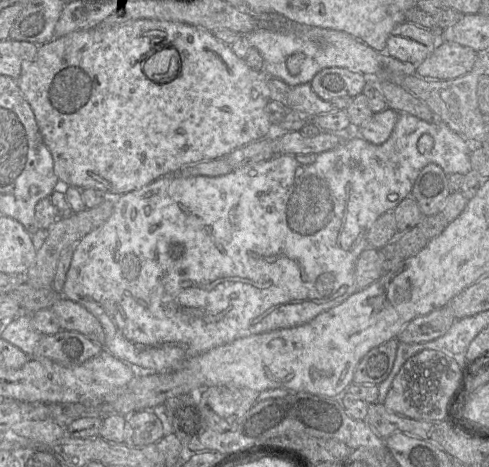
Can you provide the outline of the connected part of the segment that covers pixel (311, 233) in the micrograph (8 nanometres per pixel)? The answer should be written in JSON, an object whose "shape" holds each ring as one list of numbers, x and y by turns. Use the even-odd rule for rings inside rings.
{"shape":[[400,112,391,136,384,143,375,145,359,135,351,135,334,149,318,154,315,162,309,165,298,163,292,155,275,155,264,162,236,168,222,176,162,177,147,186,115,198,112,215,74,246,62,296,79,303,99,320,105,332,104,350,142,373,171,371,195,356,236,339,305,324,320,313,341,304,357,291,354,278,355,263,368,247,367,238,372,225,382,214,393,211,402,200,411,195,420,171,429,163,435,163,447,175,466,175,472,170,471,151,472,144,445,123,430,123],[423,134,433,137,434,146,429,153,421,154,417,142]]}

